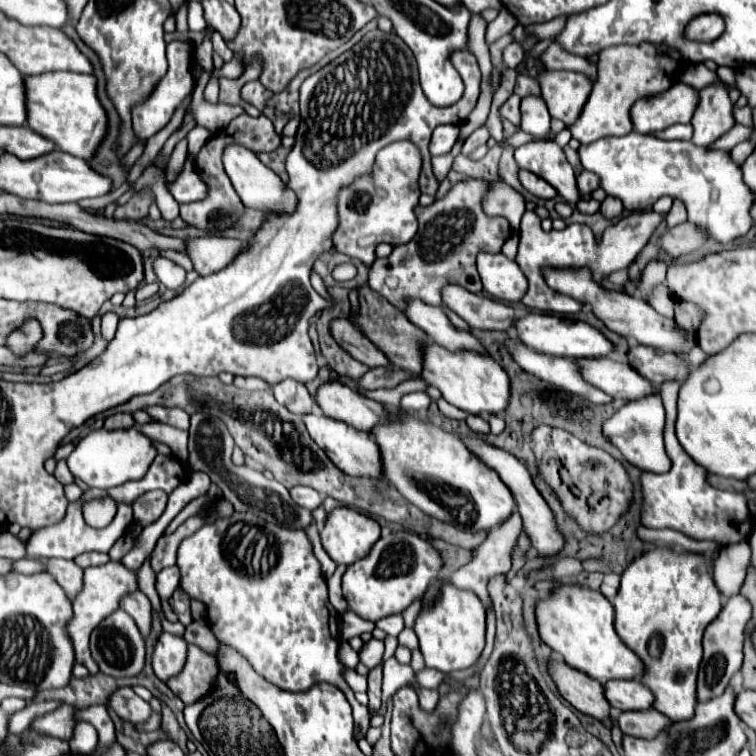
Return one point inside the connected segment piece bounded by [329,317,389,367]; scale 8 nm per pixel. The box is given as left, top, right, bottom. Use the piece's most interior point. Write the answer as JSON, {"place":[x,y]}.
{"place":[357,346]}

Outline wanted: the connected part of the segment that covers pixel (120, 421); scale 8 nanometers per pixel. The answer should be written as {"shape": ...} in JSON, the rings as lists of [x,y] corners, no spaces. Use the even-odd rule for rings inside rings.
{"shape":[[[113,413],[105,419],[105,429],[129,429],[135,425],[135,419],[131,413]]]}

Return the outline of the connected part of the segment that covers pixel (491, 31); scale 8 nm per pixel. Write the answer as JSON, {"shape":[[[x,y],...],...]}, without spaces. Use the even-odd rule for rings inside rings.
{"shape":[[[501,9],[501,11],[499,11],[499,15],[497,15],[497,19],[495,19],[495,21],[491,21],[491,23],[487,25],[487,35],[485,35],[487,45],[493,45],[499,37],[507,35],[515,25],[517,25],[515,17],[513,17],[509,11]]]}

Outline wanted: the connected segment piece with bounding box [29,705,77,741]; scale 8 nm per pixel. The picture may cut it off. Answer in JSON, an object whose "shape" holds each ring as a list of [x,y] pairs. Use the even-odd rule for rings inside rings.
{"shape":[[[57,707],[55,711],[51,713],[45,713],[37,719],[31,721],[29,729],[35,729],[39,733],[51,733],[51,737],[59,737],[59,739],[69,739],[69,735],[73,733],[75,729],[75,721],[73,721],[73,715],[75,715],[77,709],[73,707]]]}

